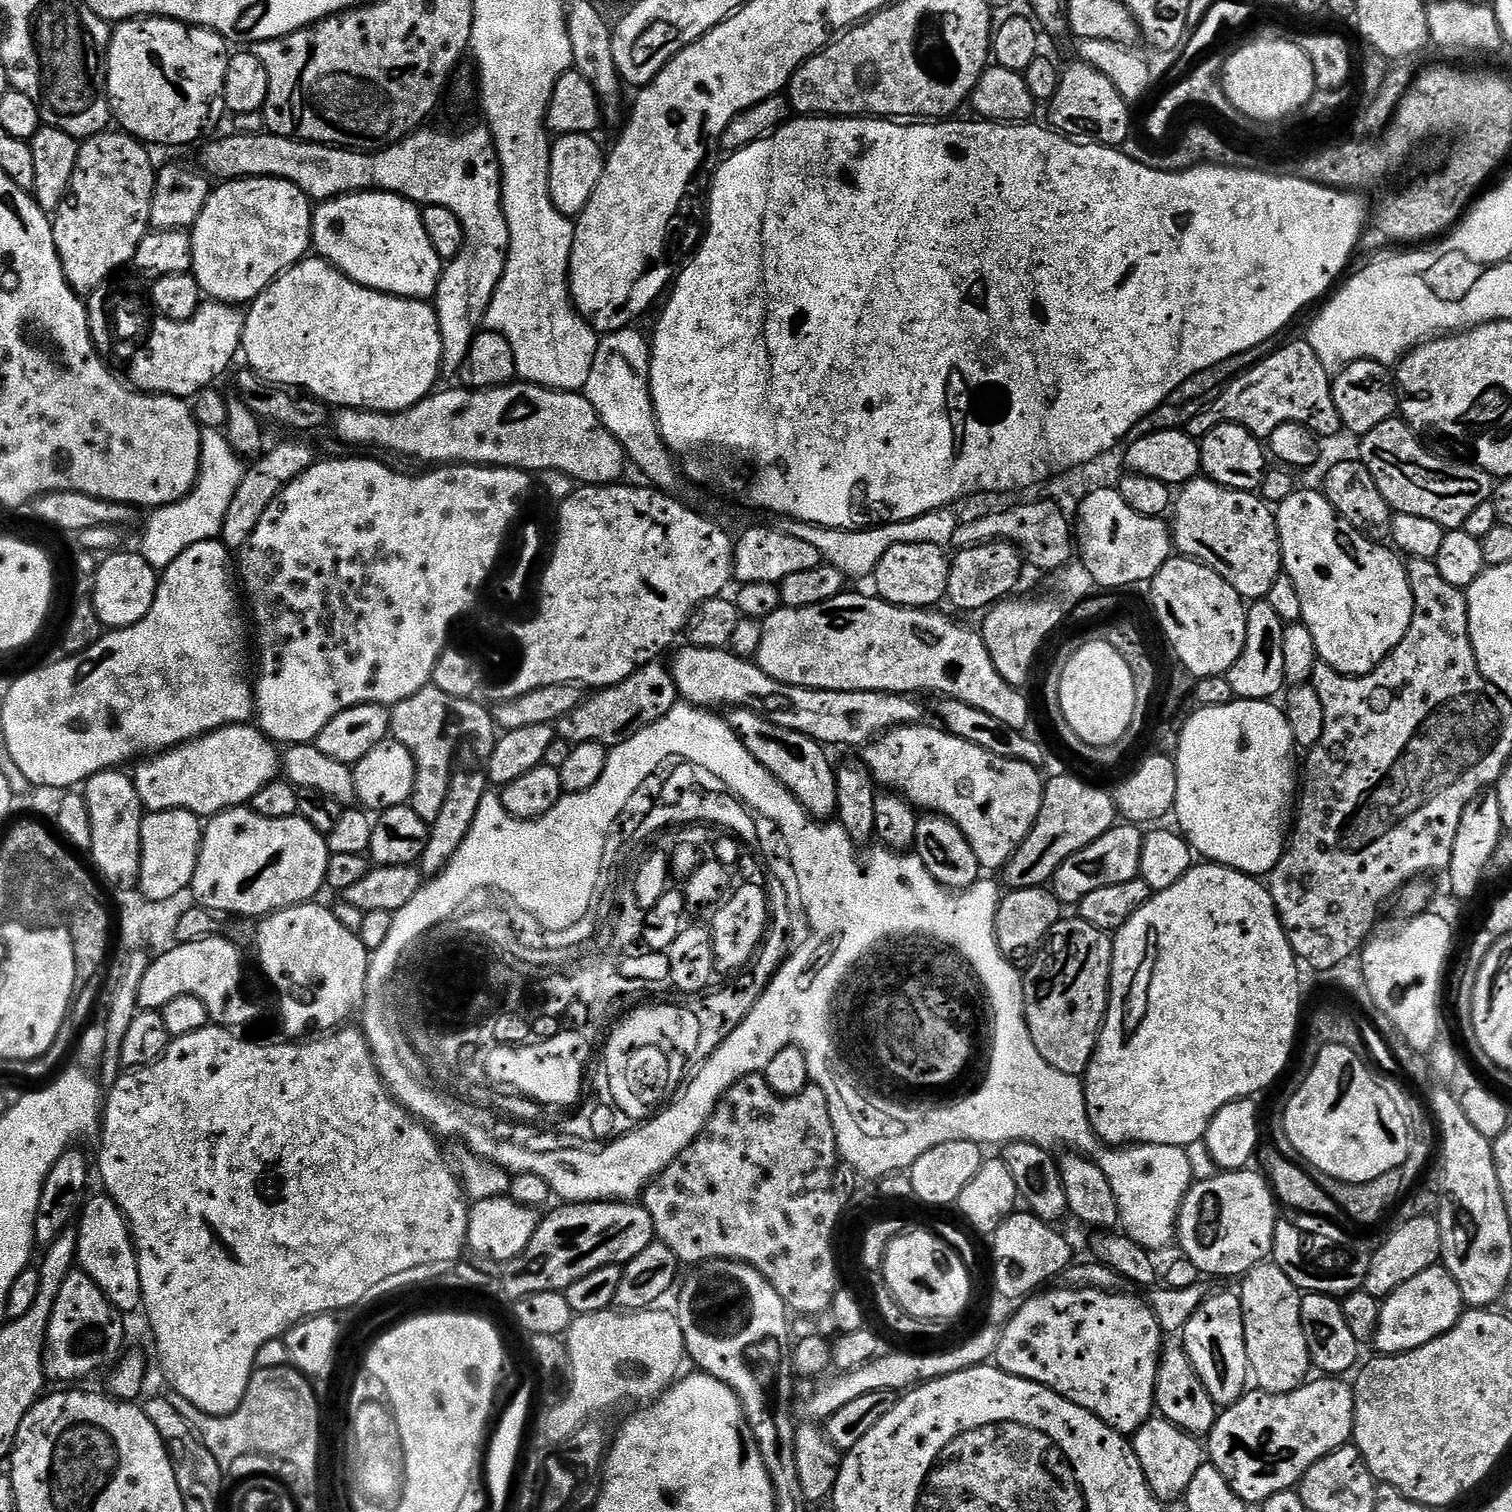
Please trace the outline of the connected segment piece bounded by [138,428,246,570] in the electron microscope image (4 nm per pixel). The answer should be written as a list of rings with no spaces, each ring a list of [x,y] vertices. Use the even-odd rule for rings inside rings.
[[[205,428],[200,433],[200,474],[196,484],[183,500],[165,504],[153,511],[144,528],[138,551],[150,567],[157,570],[169,568],[190,546],[198,542],[215,540],[224,525],[226,510],[244,477],[246,464],[231,448],[223,431]]]

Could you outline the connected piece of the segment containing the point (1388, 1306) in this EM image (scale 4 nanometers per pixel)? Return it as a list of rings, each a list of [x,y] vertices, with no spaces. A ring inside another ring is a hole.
[[[1443,1266],[1422,1270],[1422,1274],[1410,1278],[1410,1282],[1402,1282],[1398,1290],[1383,1297],[1374,1339],[1375,1351],[1381,1356],[1397,1356],[1418,1350],[1449,1332],[1465,1311],[1466,1305],[1458,1282],[1454,1282]]]

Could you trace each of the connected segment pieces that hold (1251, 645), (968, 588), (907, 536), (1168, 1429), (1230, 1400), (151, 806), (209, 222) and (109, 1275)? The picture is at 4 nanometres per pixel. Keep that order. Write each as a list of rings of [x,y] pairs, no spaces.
[[[1267,599],[1249,603],[1247,610],[1246,646],[1242,646],[1238,662],[1234,662],[1234,666],[1226,675],[1230,682],[1230,690],[1234,690],[1236,699],[1271,701],[1276,695],[1279,697],[1286,688],[1282,655],[1282,634],[1286,625],[1268,605]]]
[[[973,544],[971,548],[959,549],[955,555],[948,565],[947,603],[952,603],[964,612],[976,612],[979,608],[987,609],[1017,591],[1016,579],[1022,569],[1022,557],[1013,544]]]
[[[952,510],[927,512],[913,520],[897,524],[881,524],[875,528],[845,530],[843,528],[819,528],[816,524],[804,524],[800,520],[787,518],[779,521],[782,534],[794,534],[794,538],[802,538],[802,542],[810,542],[814,550],[818,550],[821,561],[830,567],[836,567],[849,581],[860,580],[863,576],[871,577],[876,571],[878,562],[890,546],[899,544],[939,544],[951,545],[952,535],[956,529],[958,517]]]
[[[1163,1418],[1147,1420],[1134,1433],[1131,1441],[1150,1490],[1162,1502],[1179,1501],[1194,1479],[1194,1474],[1198,1474],[1201,1464],[1206,1460],[1205,1449],[1197,1437],[1186,1434]]]
[[[1213,1291],[1208,1299],[1202,1302],[1200,1309],[1190,1318],[1190,1322],[1186,1322],[1182,1333],[1182,1347],[1186,1350],[1198,1378],[1202,1378],[1206,1394],[1210,1394],[1216,1405],[1225,1409],[1240,1400],[1249,1387],[1250,1373],[1240,1297],[1235,1291]]]
[[[248,722],[228,724],[167,752],[141,759],[134,771],[136,799],[148,812],[169,812],[177,808],[211,818],[252,801],[262,786],[281,775],[280,758],[277,745],[259,727]]]
[[[252,176],[249,180],[229,180],[220,182],[209,191],[208,200],[202,206],[196,221],[190,229],[190,237],[192,243],[192,271],[190,275],[195,278],[201,293],[209,301],[219,302],[221,304],[230,304],[233,306],[244,306],[263,294],[269,284],[276,279],[280,273],[285,272],[287,268],[291,268],[294,264],[299,264],[305,259],[306,253],[309,251],[312,242],[312,214],[314,208],[310,203],[308,196],[302,190],[298,190],[298,186],[294,186],[285,180],[276,180],[273,176]]]
[[[107,1194],[92,1196],[83,1201],[82,1207],[78,1212],[80,1225],[74,1228],[76,1233],[76,1259],[79,1271],[85,1272],[93,1282],[100,1288],[102,1294],[109,1302],[116,1307],[116,1311],[127,1314],[141,1307],[142,1286],[138,1278],[138,1262],[136,1261],[136,1249],[132,1247],[132,1234],[128,1231],[128,1222],[124,1219],[120,1208],[110,1199]]]

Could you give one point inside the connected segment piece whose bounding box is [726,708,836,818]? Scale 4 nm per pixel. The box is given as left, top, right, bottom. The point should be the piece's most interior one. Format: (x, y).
(799, 764)

